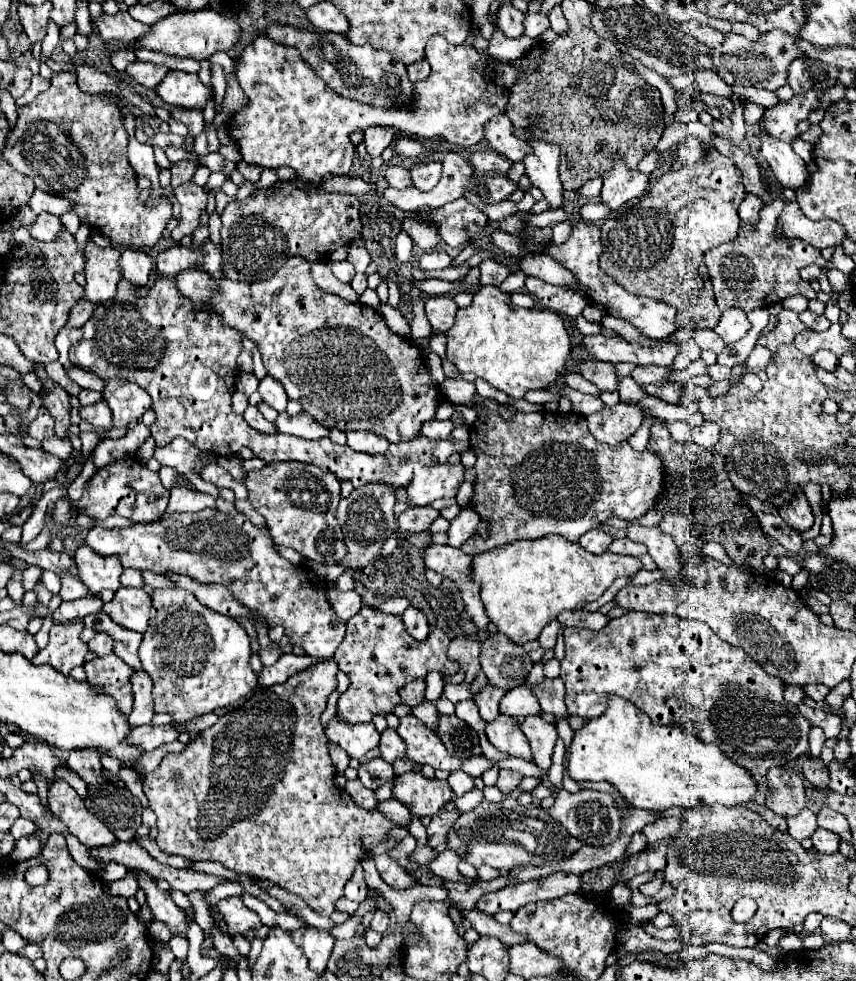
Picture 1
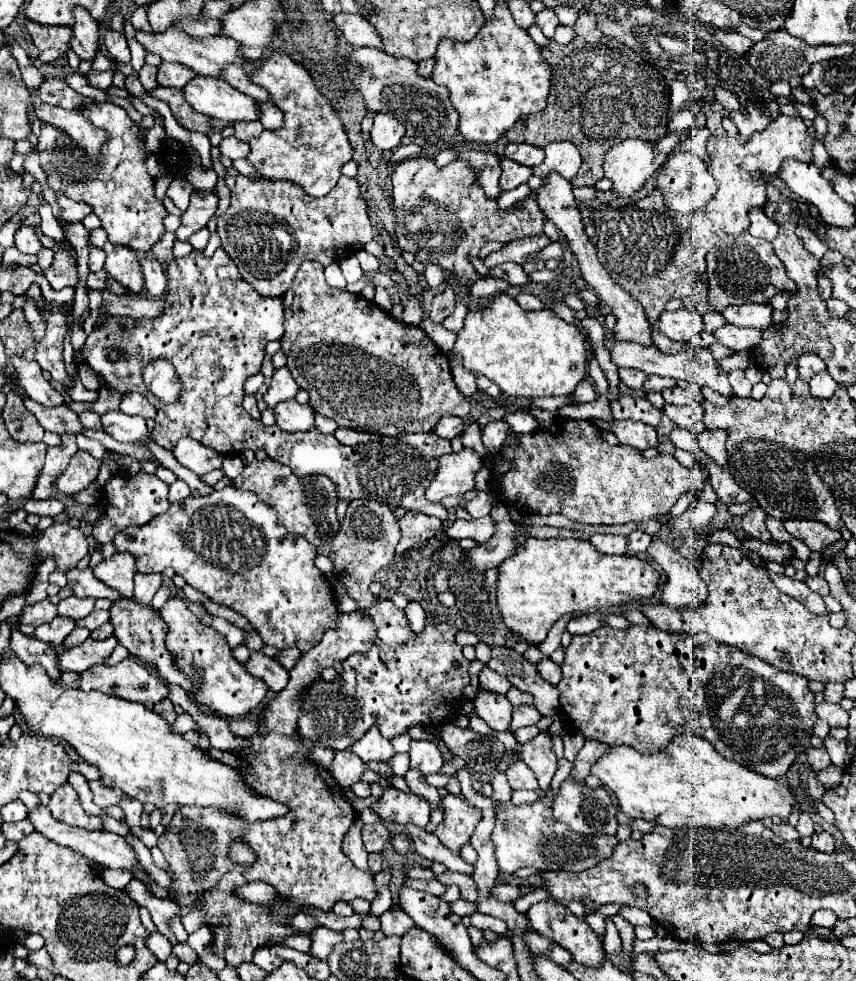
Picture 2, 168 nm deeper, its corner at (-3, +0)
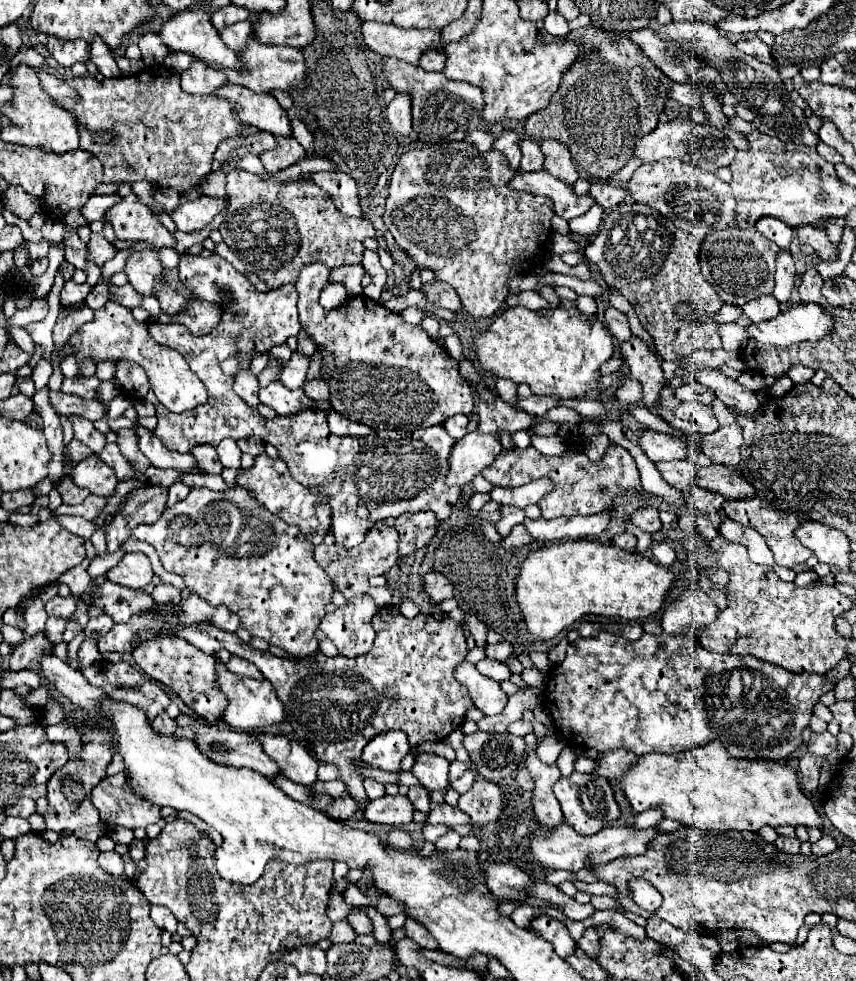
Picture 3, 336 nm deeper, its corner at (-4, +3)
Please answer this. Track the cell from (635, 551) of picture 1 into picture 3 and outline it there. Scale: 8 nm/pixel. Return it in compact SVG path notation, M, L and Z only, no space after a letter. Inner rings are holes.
M654 506L638 508L638 510L632 514L632 522L634 522L638 528L642 528L642 530L646 530L646 532L650 532L650 534L654 534L654 532L658 532L658 530L662 528L662 522L660 522L660 518L658 518L658 508L654 508Z

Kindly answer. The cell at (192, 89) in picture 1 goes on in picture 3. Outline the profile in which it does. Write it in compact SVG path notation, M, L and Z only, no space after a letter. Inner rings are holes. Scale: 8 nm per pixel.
M224 84L224 88L220 88L216 96L226 98L230 104L234 104L240 120L246 126L254 126L274 136L292 138L288 112L276 102L272 94L258 94L240 84Z

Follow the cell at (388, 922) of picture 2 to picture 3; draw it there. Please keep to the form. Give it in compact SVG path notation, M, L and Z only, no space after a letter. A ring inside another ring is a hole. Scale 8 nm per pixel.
M406 920L404 930L406 930L406 936L412 938L418 946L430 948L430 950L436 950L436 948L438 948L438 944L436 944L436 940L432 938L432 934L430 934L422 924L416 924L416 920Z

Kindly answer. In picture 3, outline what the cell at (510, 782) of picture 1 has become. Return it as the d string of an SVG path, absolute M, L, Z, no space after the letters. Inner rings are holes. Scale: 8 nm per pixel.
M520 768L520 772L516 772L516 784L518 784L518 788L522 788L526 792L534 790L534 780L526 768Z

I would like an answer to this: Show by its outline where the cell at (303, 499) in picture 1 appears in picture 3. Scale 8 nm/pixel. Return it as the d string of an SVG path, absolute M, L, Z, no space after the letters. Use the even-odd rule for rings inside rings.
M262 454L256 458L254 468L244 470L244 474L238 476L238 482L244 488L250 488L250 492L256 496L256 500L260 500L260 504L264 504L272 514L276 514L284 522L296 526L306 536L306 540L310 540L312 544L322 544L322 540L330 528L330 512L324 506L314 506L316 494L312 494L308 488L304 488L300 482L296 482L290 476L284 460Z

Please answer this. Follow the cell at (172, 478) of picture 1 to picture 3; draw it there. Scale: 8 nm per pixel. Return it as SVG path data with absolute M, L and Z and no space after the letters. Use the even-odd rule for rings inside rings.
M182 482L170 486L170 490L168 490L168 500L166 500L166 508L170 508L172 504L184 500L184 498L188 496L188 492L190 492L190 486L186 486L186 484L182 484Z

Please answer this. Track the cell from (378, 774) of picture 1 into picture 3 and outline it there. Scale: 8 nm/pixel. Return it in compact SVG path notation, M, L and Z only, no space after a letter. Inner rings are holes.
M410 786L410 792L408 792L408 800L414 804L416 810L424 812L426 816L430 814L430 796L424 788L420 786Z

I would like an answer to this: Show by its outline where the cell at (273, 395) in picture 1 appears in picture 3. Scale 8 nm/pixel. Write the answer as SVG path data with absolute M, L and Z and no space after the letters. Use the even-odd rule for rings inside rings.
M292 352L290 362L286 364L286 368L284 368L282 374L280 374L280 382L282 382L286 388L290 388L290 390L302 388L302 384L306 382L308 366L310 366L310 356L304 356L304 354L300 354L300 352Z

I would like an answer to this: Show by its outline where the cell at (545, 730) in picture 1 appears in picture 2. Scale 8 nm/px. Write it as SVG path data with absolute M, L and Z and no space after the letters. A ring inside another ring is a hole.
M541 731L535 739L521 745L519 757L533 769L533 773L539 781L539 787L543 791L549 791L549 783L557 771L557 757L553 751L551 735L547 731Z

